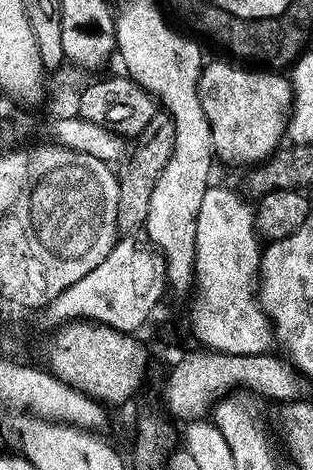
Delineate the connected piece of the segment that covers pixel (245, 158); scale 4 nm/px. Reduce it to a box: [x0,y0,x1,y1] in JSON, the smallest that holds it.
[198,59,292,165]

